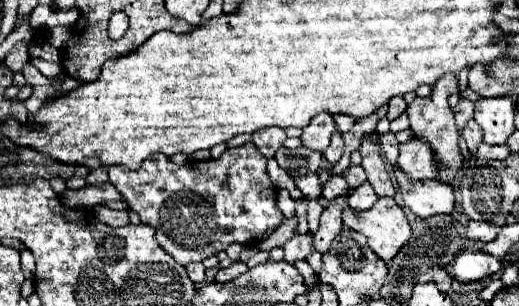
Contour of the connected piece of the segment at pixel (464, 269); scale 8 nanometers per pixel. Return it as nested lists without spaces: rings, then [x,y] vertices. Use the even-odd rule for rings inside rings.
[[[464,250],[456,256],[456,262],[446,266],[446,272],[458,282],[476,282],[502,270],[502,260],[486,252]]]

